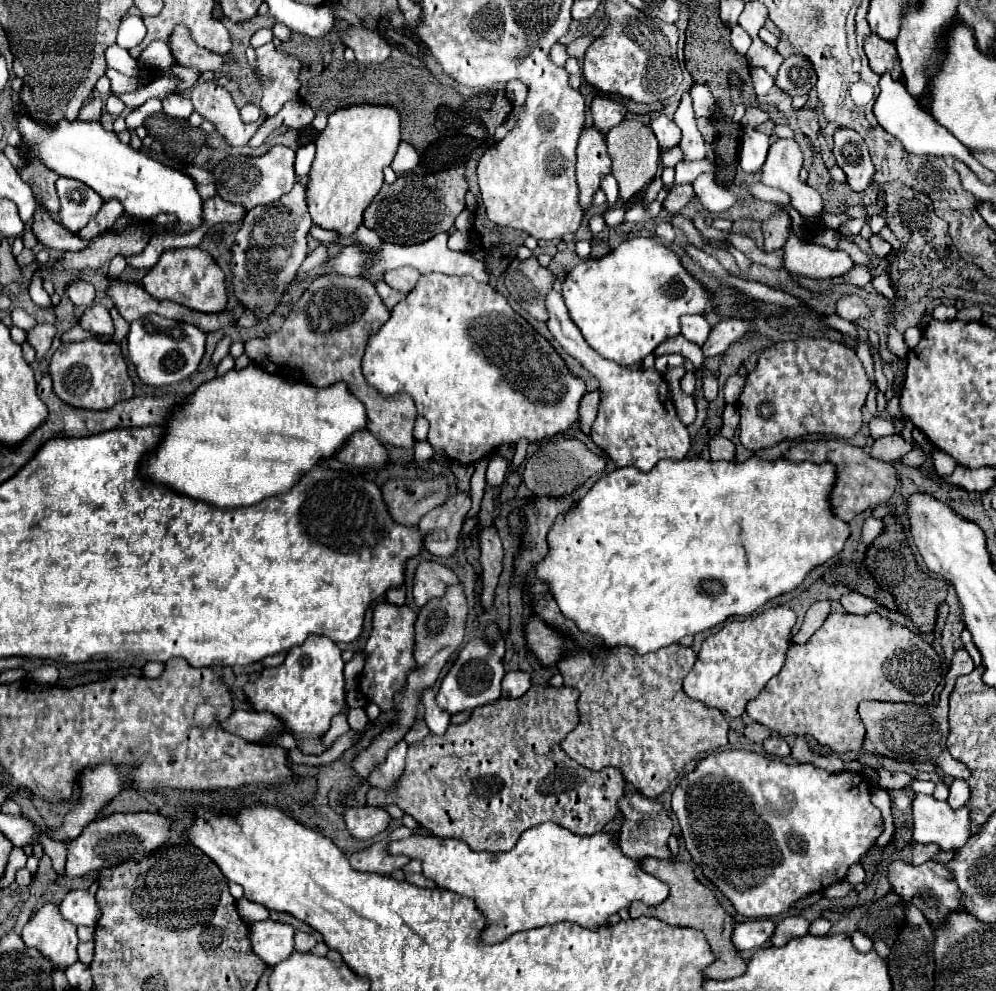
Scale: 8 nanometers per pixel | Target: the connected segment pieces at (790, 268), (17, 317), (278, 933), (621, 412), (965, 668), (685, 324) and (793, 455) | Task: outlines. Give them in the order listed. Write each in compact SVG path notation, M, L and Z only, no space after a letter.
M791 232L785 243L784 268L789 275L803 275L809 279L827 279L847 273L853 261L845 251L829 249L821 245L802 245Z
M13 309L11 317L13 317L13 325L21 327L25 333L29 333L31 329L35 329L35 325L37 325L37 321L31 319L31 315L27 315L23 309Z
M271 919L249 923L249 941L253 951L269 965L277 965L293 953L293 927Z
M551 289L551 293L545 297L545 307L549 315L547 327L551 335L559 341L559 345L569 355L581 361L599 379L603 403L599 407L599 415L591 429L593 443L599 449L603 449L617 467L635 467L643 473L653 469L653 465L657 465L661 459L683 459L689 451L691 439L689 439L687 427L679 421L675 413L667 387L663 389L661 373L657 373L655 369L643 369L643 367L621 367L597 355L585 343L579 329L569 319L567 307L559 291Z
M957 649L955 655L953 655L953 663L951 663L947 675L957 675L957 677L961 677L961 675L965 675L965 673L971 673L973 669L975 669L975 663L973 663L971 655L969 655L965 649Z
M683 315L681 317L681 335L697 345L703 345L711 331L709 321L703 315Z
M819 439L819 441L799 441L791 445L781 459L785 461L811 461L811 463L833 463L837 469L835 485L829 493L829 505L837 519L851 521L859 513L873 509L877 505L887 503L887 499L893 495L897 487L897 473L893 463L885 463L879 459L871 459L867 453L863 453L859 447L849 445L845 441L831 441L831 439Z

